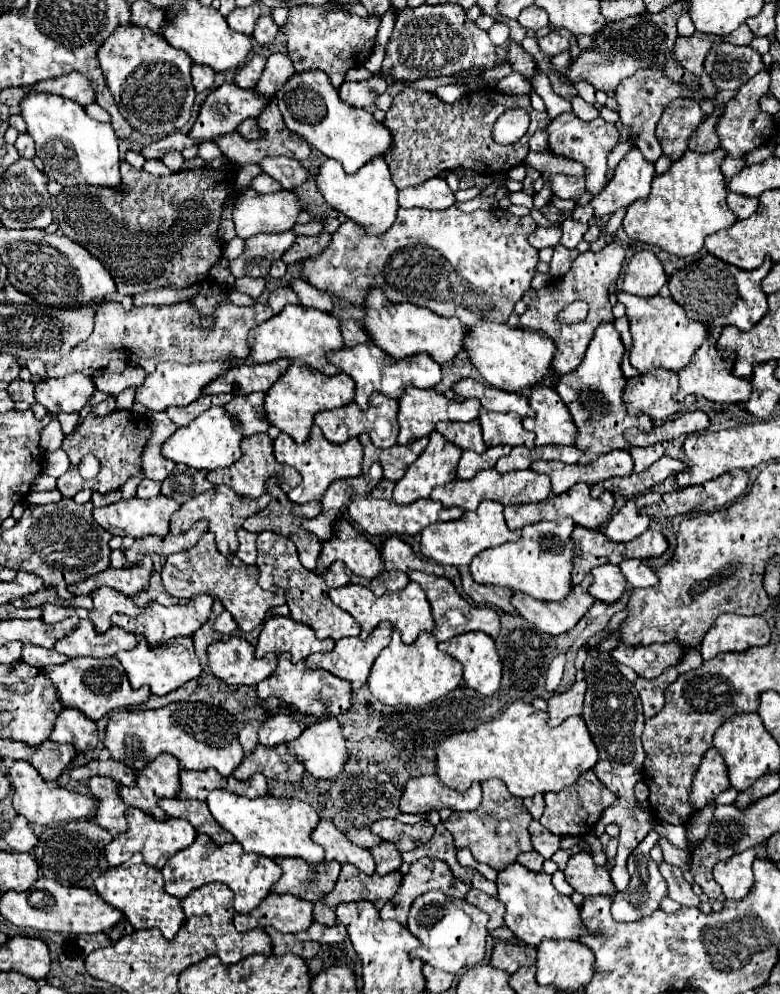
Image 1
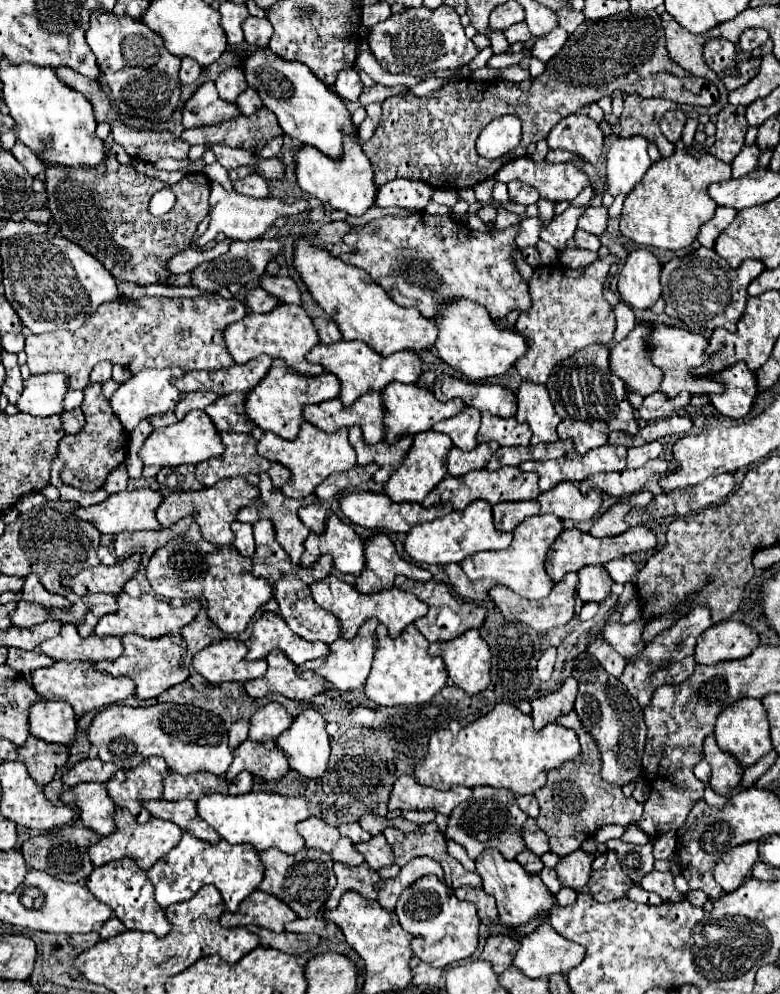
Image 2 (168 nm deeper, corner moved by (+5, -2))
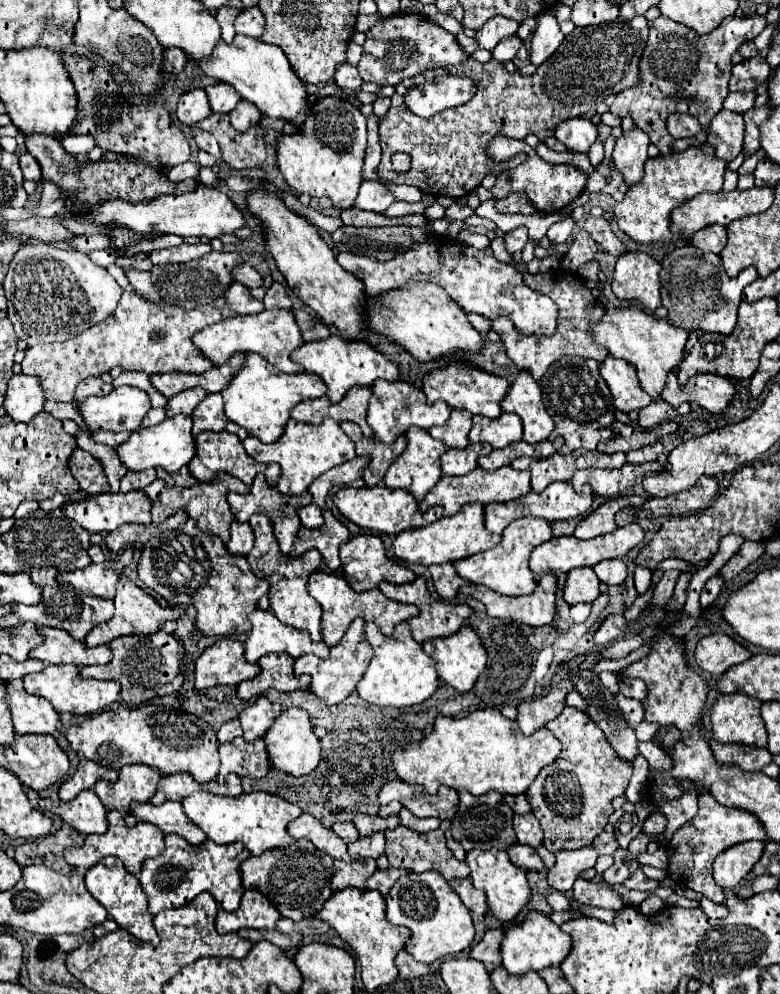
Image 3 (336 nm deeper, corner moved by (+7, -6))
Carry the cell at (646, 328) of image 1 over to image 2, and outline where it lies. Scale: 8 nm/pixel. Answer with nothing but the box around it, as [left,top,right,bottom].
[611,322,663,396]

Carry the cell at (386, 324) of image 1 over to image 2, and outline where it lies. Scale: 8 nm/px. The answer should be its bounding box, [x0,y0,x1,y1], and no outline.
[293,238,437,356]

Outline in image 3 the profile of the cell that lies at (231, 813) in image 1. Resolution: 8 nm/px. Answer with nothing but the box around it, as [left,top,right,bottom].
[183,792,303,856]

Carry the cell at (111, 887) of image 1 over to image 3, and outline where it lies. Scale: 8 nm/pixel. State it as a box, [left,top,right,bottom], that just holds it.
[85,856,161,944]

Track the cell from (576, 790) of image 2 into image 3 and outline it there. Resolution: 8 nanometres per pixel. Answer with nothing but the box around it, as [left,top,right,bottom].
[525,706,633,854]

